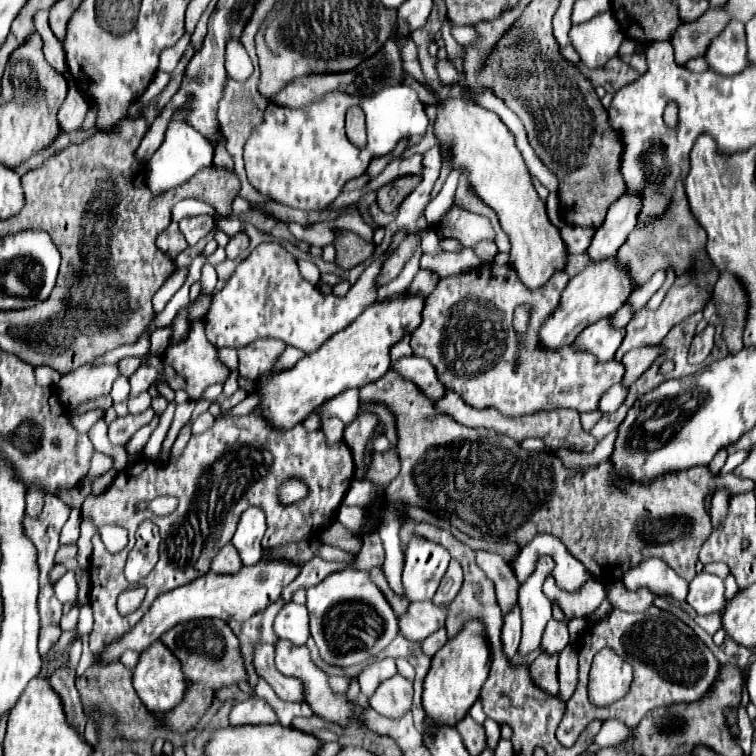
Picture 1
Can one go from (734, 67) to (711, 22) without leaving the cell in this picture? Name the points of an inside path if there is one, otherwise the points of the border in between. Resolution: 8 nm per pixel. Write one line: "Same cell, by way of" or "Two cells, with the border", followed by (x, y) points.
Two cells, with the border (704, 57), (710, 42), (730, 22)

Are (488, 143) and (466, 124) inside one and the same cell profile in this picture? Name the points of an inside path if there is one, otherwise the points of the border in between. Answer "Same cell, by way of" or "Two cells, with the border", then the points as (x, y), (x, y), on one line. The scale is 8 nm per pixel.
Same cell, by way of (477, 133)

